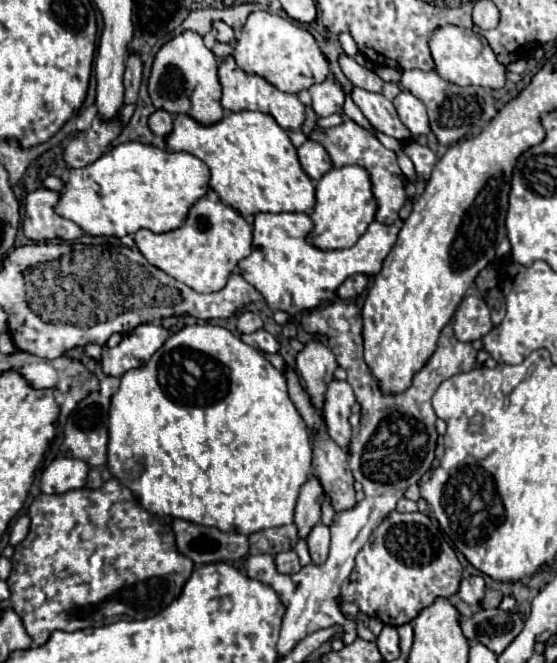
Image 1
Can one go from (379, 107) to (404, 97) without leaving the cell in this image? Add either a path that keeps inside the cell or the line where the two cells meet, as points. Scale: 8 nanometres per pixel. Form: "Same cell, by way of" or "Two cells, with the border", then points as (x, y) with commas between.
Two cells, with the border (393, 101), (400, 120), (410, 129), (410, 132), (415, 137)

